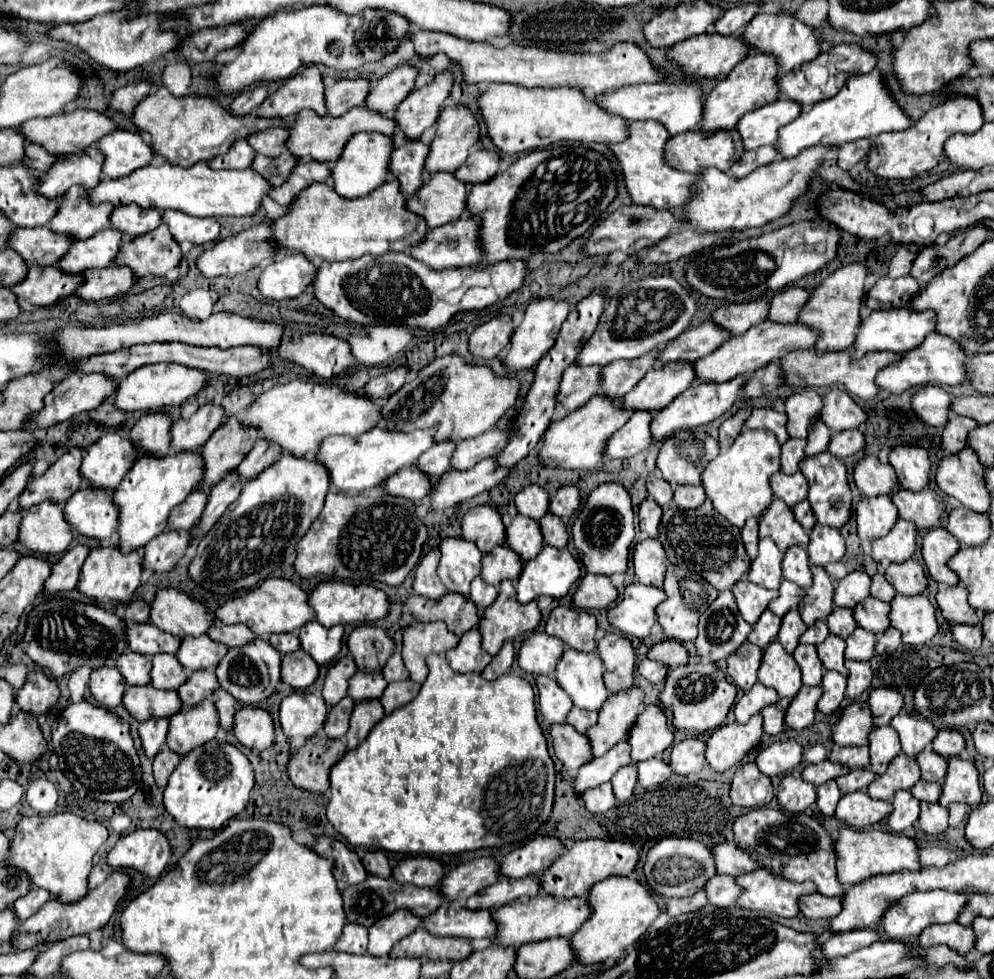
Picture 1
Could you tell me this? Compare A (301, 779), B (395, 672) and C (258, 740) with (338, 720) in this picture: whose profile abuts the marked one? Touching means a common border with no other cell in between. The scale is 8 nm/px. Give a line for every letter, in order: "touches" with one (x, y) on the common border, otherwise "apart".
A: touches (331, 737)
B: apart
C: apart

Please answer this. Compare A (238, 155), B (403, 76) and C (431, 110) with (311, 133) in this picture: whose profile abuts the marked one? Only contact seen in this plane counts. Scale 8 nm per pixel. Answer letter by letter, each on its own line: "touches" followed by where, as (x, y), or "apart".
A: apart
B: touches (378, 111)
C: touches (396, 123)

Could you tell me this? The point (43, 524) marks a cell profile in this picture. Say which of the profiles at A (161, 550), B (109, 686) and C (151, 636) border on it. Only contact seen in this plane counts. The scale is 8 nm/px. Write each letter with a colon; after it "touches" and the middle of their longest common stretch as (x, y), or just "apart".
A: apart
B: apart
C: apart

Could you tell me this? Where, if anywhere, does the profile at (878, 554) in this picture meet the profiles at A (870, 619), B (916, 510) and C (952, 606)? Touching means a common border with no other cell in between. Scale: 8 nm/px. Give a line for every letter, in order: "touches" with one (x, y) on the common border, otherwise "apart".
A: apart
B: touches (909, 521)
C: apart

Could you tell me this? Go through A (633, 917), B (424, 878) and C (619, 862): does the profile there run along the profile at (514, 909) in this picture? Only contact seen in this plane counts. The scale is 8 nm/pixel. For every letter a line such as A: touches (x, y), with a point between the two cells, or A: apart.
A: touches (588, 918)
B: apart
C: touches (563, 897)

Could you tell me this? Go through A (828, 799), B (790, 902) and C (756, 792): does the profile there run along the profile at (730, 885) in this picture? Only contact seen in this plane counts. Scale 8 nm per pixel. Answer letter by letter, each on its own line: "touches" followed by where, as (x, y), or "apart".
A: apart
B: touches (741, 886)
C: apart

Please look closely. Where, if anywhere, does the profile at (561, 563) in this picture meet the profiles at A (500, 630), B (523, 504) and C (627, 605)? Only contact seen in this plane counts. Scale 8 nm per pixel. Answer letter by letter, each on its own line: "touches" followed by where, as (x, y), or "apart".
A: touches (518, 599)
B: apart
C: apart

